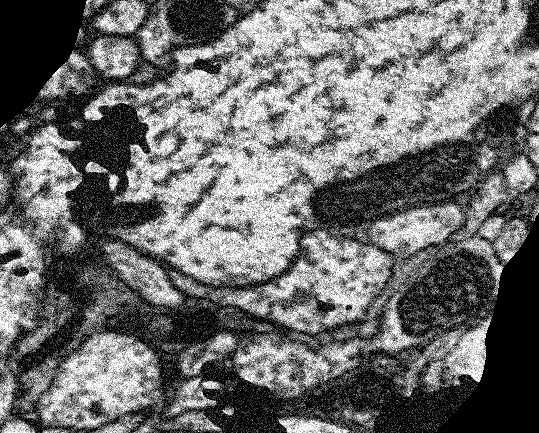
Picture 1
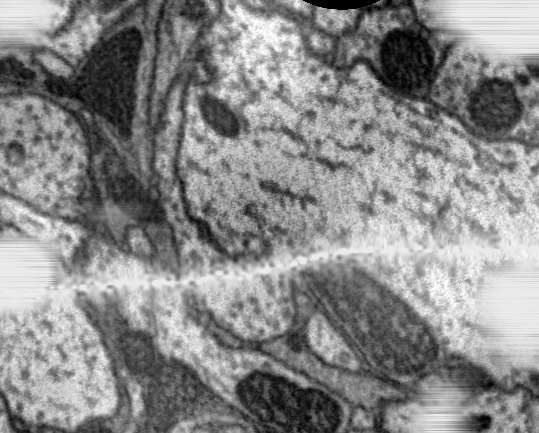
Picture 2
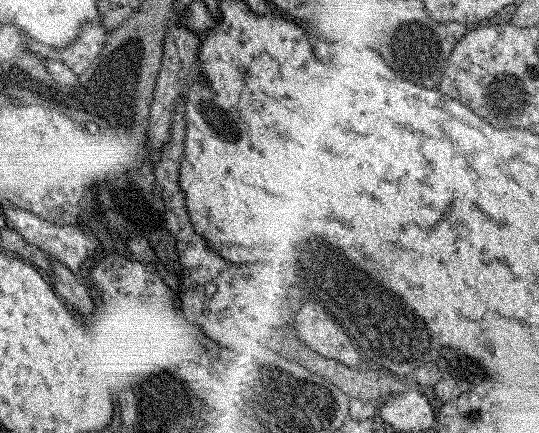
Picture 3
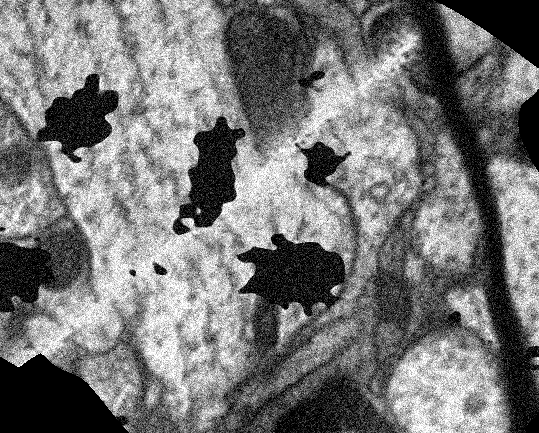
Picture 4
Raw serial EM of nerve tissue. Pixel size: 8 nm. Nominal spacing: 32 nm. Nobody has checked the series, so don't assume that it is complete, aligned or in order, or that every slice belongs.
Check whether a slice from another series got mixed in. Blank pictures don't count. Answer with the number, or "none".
none

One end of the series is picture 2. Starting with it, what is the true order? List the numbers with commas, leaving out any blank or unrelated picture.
2, 3, 4, 1

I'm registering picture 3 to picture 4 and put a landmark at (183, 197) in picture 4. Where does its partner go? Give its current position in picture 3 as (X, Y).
(363, 168)

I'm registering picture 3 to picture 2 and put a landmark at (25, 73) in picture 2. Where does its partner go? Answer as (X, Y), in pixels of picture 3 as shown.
(29, 82)

